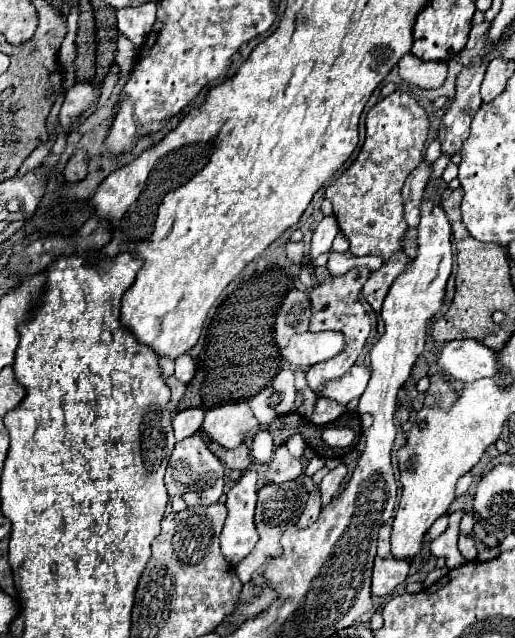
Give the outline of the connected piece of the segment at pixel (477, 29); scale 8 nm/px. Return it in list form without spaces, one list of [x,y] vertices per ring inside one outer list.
[[[480,23],[480,25],[474,25],[472,27],[472,31],[470,31],[470,37],[468,37],[468,43],[466,43],[466,47],[474,47],[476,45],[476,41],[486,33],[490,29],[490,23]]]

